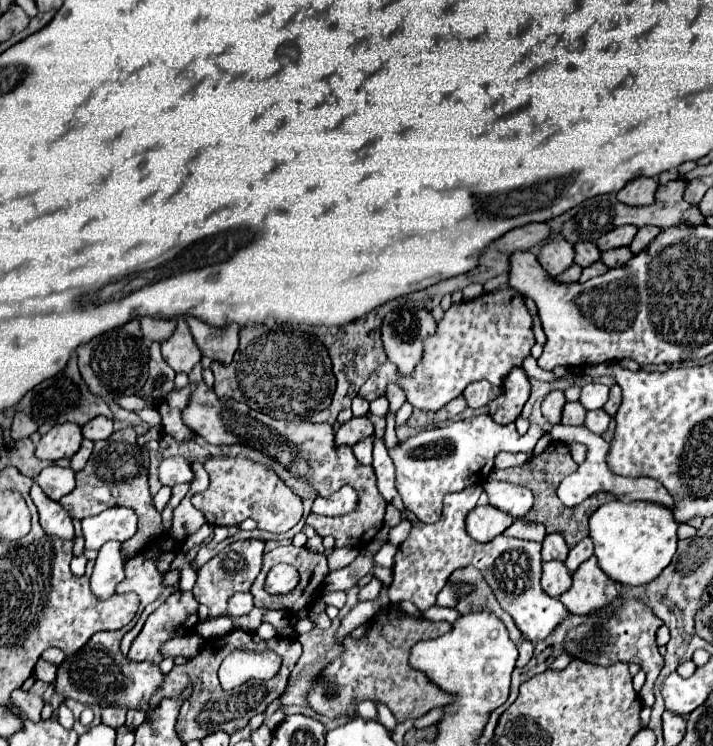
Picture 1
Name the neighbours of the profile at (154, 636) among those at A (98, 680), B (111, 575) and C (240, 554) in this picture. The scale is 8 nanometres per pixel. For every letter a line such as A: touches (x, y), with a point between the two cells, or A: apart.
A: touches (141, 660)
B: apart
C: touches (194, 598)

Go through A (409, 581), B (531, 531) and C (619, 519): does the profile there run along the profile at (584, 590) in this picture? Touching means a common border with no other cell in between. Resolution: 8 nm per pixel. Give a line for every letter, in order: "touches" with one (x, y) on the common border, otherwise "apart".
A: touches (563, 604)
B: apart
C: touches (606, 573)

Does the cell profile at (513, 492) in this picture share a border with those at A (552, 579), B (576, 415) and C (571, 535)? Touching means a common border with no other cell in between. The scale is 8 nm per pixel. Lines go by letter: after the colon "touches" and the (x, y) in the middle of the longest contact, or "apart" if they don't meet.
A: apart
B: apart
C: touches (520, 485)

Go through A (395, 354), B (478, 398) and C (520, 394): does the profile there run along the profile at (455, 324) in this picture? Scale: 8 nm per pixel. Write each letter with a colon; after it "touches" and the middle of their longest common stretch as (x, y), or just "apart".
A: touches (421, 355)
B: touches (480, 380)
C: touches (509, 373)

